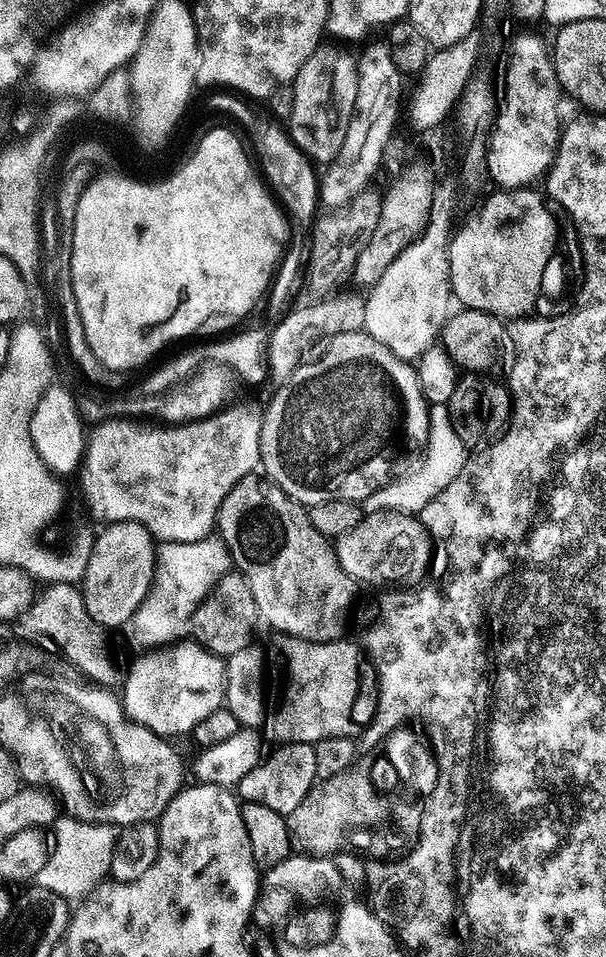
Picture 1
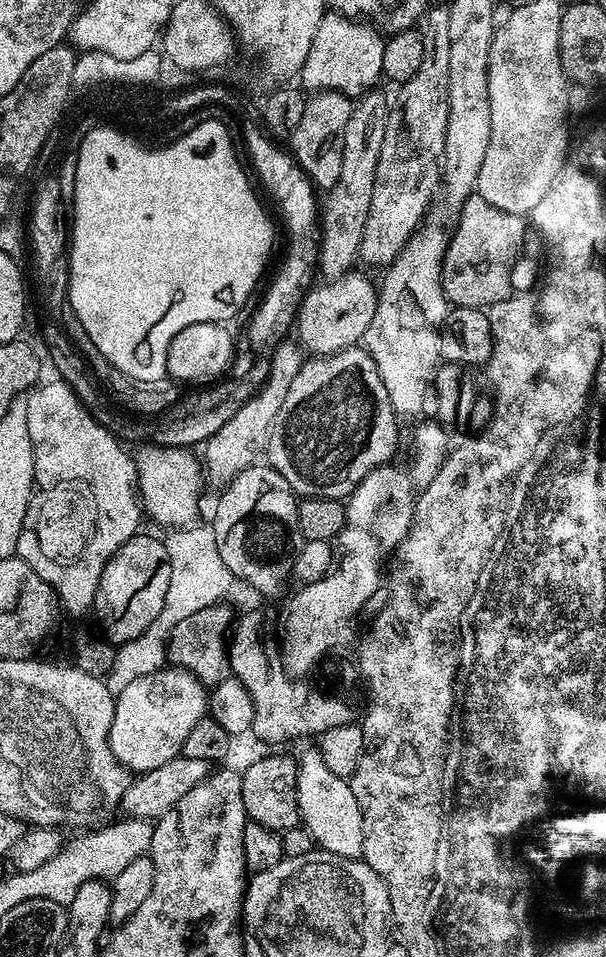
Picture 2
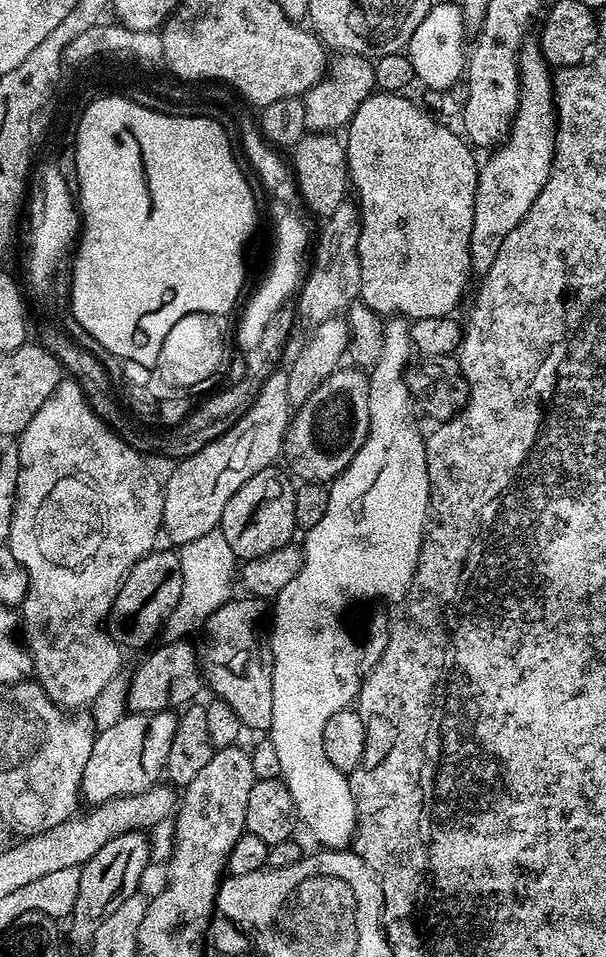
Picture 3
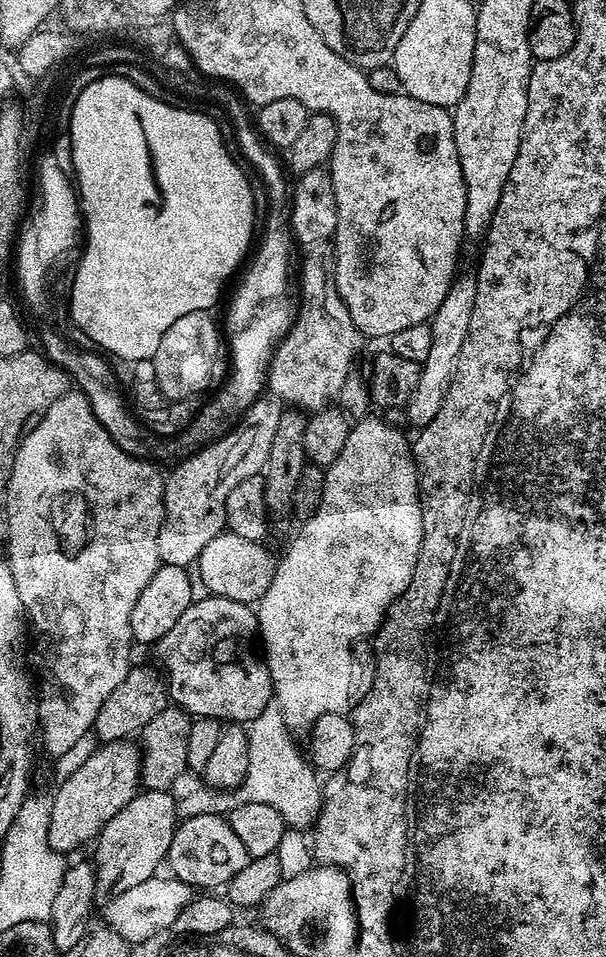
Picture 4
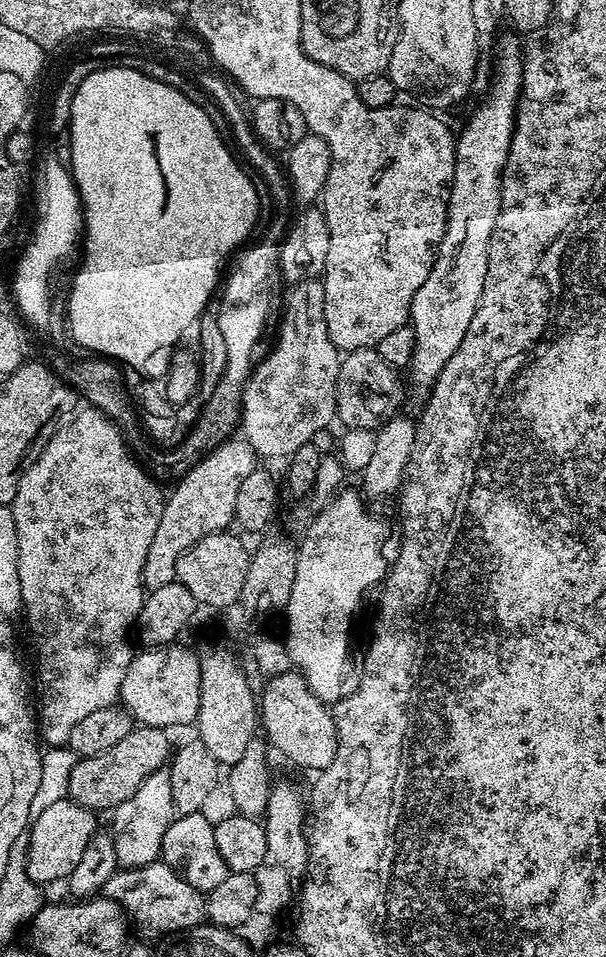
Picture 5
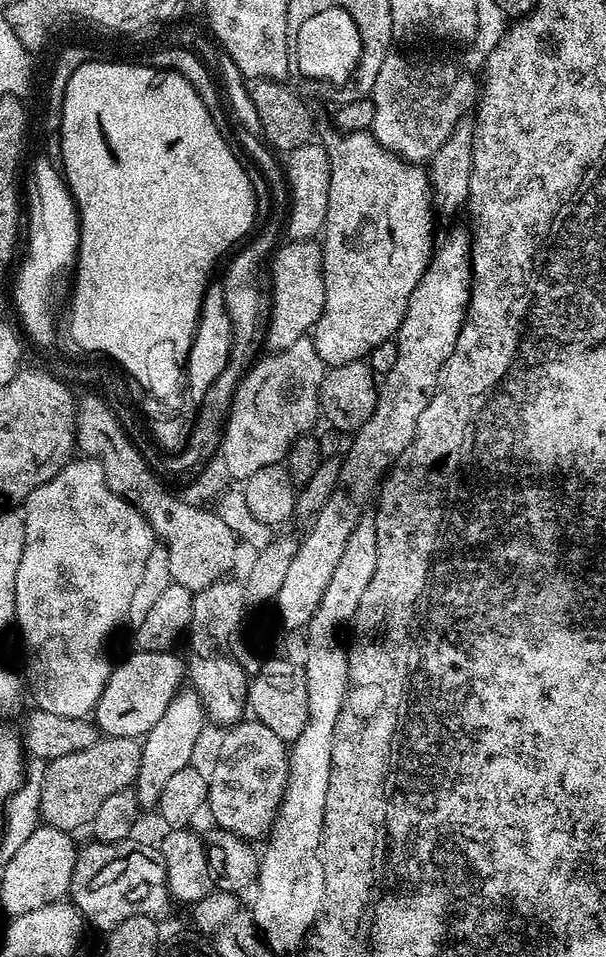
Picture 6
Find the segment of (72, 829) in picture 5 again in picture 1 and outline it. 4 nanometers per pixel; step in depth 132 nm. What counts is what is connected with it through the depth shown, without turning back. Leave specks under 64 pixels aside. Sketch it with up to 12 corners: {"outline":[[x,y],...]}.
{"outline":[[184,642],[139,656],[124,714],[187,737],[224,698],[221,673],[188,668]]}

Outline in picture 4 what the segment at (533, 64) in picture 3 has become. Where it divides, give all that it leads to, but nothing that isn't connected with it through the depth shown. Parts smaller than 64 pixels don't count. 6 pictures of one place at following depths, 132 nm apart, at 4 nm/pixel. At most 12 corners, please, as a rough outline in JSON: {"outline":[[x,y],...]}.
{"outline":[[476,277],[452,281],[406,403],[416,430],[442,410],[470,330]]}

